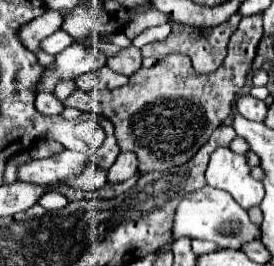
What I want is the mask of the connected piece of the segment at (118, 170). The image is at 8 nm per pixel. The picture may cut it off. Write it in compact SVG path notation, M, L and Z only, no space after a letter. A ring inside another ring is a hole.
M120 153L116 163L108 169L108 181L110 183L122 183L138 173L138 161L134 153Z

